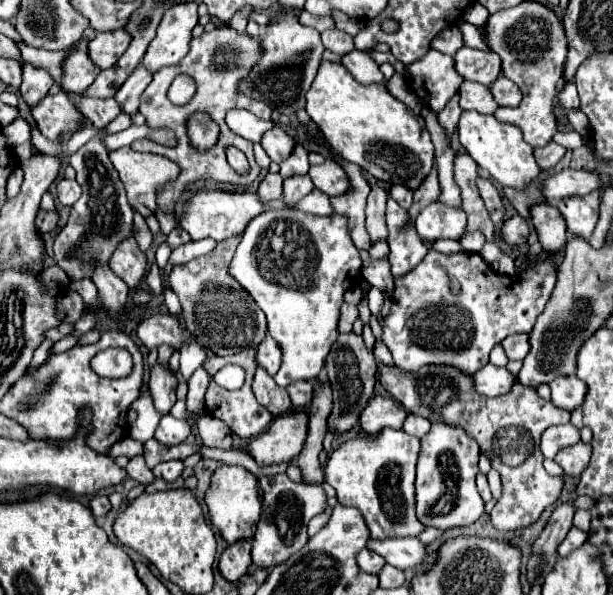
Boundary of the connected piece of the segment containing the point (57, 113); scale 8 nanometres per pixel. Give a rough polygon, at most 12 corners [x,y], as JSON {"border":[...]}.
{"border":[[65,93],[43,97],[31,115],[57,141],[83,117]]}

